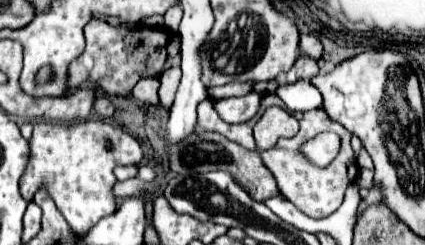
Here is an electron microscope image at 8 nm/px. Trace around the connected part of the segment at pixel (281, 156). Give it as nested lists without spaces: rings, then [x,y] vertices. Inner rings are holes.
[[[313,109],[313,111],[305,111],[305,113],[293,113],[293,117],[297,117],[297,121],[301,125],[297,137],[281,139],[281,147],[275,147],[275,151],[261,153],[261,159],[263,159],[265,167],[275,175],[279,191],[283,193],[285,199],[289,199],[307,217],[323,219],[323,217],[329,217],[333,211],[339,209],[339,205],[343,203],[345,189],[357,179],[357,173],[359,173],[355,153],[351,149],[351,133],[343,125],[331,121],[329,115],[323,109]],[[321,131],[335,131],[341,137],[339,153],[327,167],[315,167],[299,151],[299,147],[305,141],[319,135]]]

